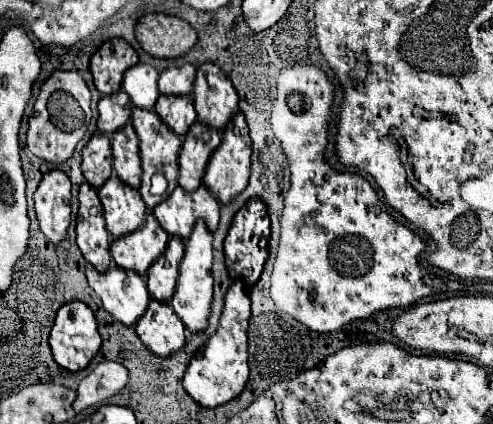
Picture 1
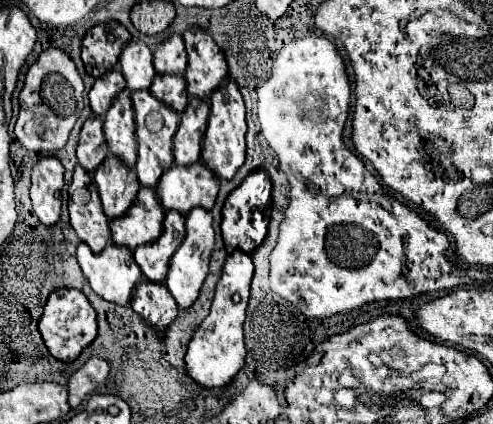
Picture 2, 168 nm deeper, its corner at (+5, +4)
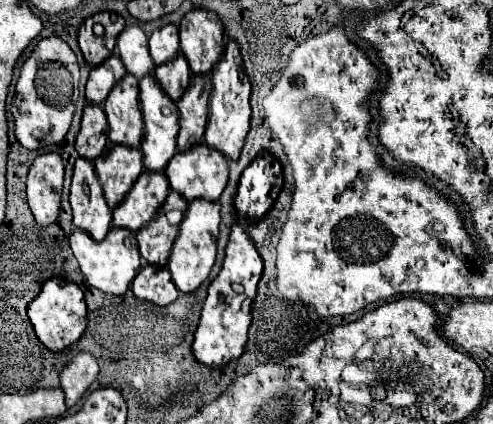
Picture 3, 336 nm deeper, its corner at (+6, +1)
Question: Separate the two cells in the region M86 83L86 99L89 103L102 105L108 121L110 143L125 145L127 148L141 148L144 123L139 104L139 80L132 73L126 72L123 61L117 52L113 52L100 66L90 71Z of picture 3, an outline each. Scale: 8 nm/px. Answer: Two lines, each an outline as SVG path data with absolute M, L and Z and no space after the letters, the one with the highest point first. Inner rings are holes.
M113 52L106 61L102 61L100 66L96 65L90 71L86 83L86 99L89 103L102 105L112 88L124 75L126 69L120 55Z
M127 72L112 88L102 106L108 121L108 135L110 143L125 145L127 148L141 148L144 123L139 104L139 80L132 73Z

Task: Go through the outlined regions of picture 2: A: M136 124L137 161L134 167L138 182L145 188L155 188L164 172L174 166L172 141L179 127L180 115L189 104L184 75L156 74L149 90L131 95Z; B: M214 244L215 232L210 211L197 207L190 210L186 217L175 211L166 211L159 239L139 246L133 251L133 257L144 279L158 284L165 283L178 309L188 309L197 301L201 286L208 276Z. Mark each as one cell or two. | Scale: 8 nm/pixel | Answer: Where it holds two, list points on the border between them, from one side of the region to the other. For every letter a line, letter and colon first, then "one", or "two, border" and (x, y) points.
A: two, border (148, 91), (164, 103), (180, 114)
B: two, border (185, 217), (183, 221), (183, 238), (169, 258), (164, 282)

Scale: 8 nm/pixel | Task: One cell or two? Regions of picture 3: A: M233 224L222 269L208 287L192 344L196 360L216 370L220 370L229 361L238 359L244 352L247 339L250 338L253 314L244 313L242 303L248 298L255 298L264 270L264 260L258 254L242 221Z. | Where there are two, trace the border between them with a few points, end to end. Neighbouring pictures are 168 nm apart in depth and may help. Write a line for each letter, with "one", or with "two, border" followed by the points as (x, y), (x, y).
A: one

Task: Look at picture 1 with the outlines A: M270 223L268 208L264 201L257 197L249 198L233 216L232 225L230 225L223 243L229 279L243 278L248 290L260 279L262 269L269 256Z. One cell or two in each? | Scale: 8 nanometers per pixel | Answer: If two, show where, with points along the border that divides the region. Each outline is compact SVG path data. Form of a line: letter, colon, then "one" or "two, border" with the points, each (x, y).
A: one

